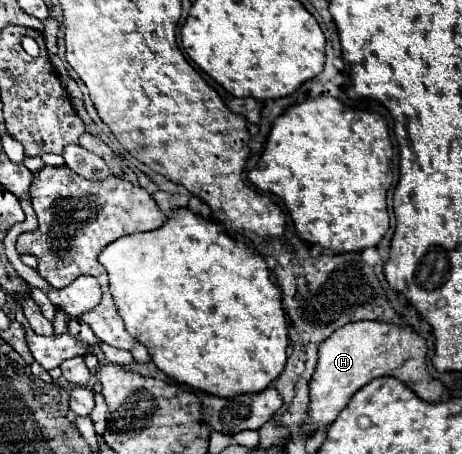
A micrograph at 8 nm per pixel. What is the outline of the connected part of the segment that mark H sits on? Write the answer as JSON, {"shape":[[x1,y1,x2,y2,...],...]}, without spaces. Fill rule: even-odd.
{"shape":[[359,320,337,328,321,346,317,370,311,378,311,404,307,432,315,432,323,424,331,424,337,414,349,404,353,394,367,382,379,376,393,376,409,384,419,398,437,402,445,390,443,382,431,378,427,372,427,342,411,326,397,326,391,322]]}

